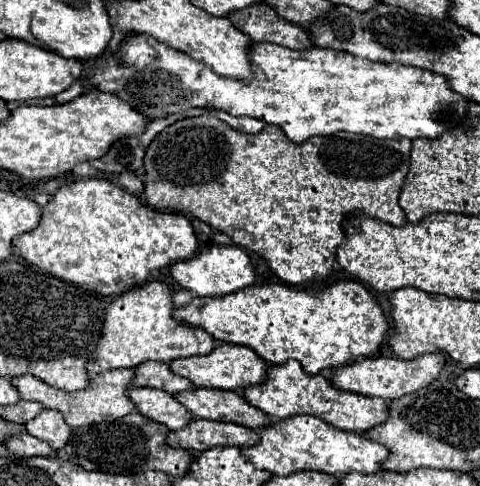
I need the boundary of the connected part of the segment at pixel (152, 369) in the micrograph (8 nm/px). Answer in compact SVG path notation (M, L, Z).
M145 361L137 367L133 367L133 371L135 371L133 385L137 385L137 387L153 387L153 389L161 389L171 395L181 393L185 389L193 389L191 381L171 373L169 365L159 363L159 361Z

